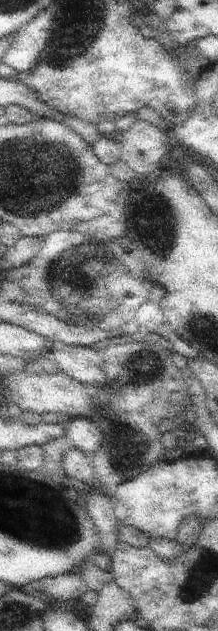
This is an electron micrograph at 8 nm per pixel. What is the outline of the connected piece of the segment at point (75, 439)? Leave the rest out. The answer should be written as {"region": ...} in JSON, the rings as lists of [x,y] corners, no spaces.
{"region":[[[63,417],[62,422],[67,422],[65,426],[65,436],[68,437],[74,445],[76,445],[84,453],[94,453],[100,446],[100,443],[104,440],[102,431],[97,427],[89,418],[86,417]]]}

